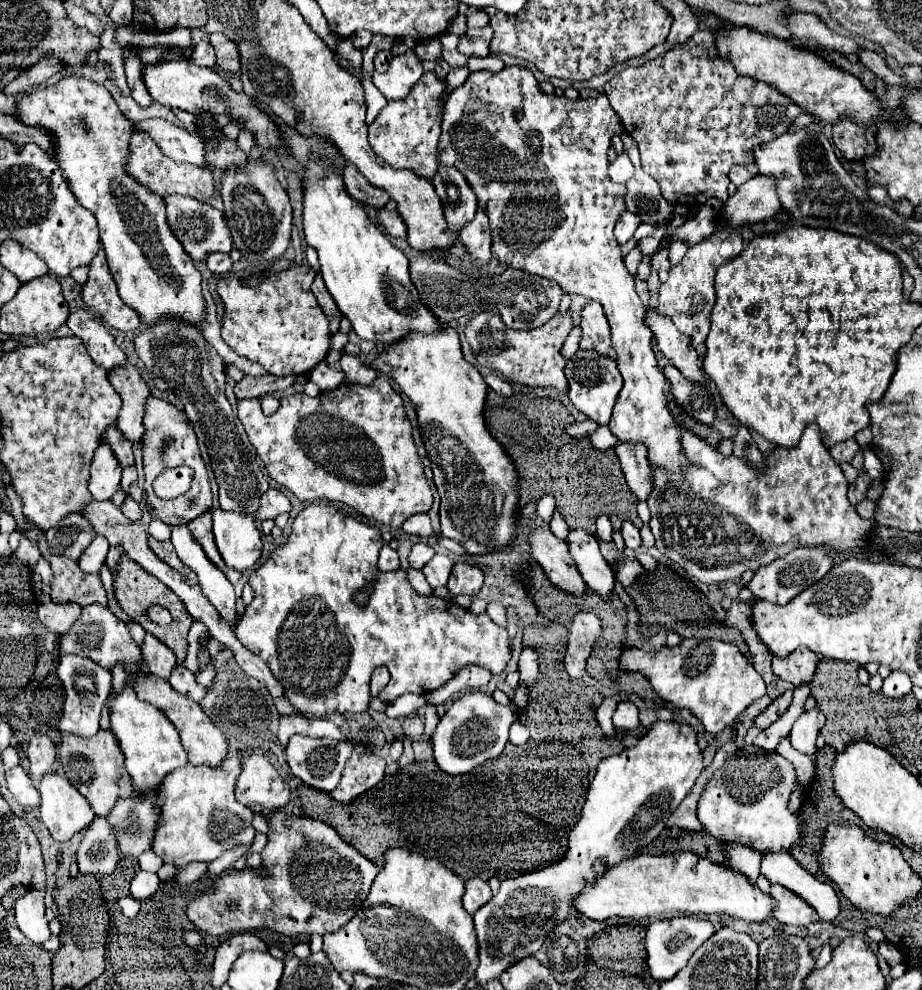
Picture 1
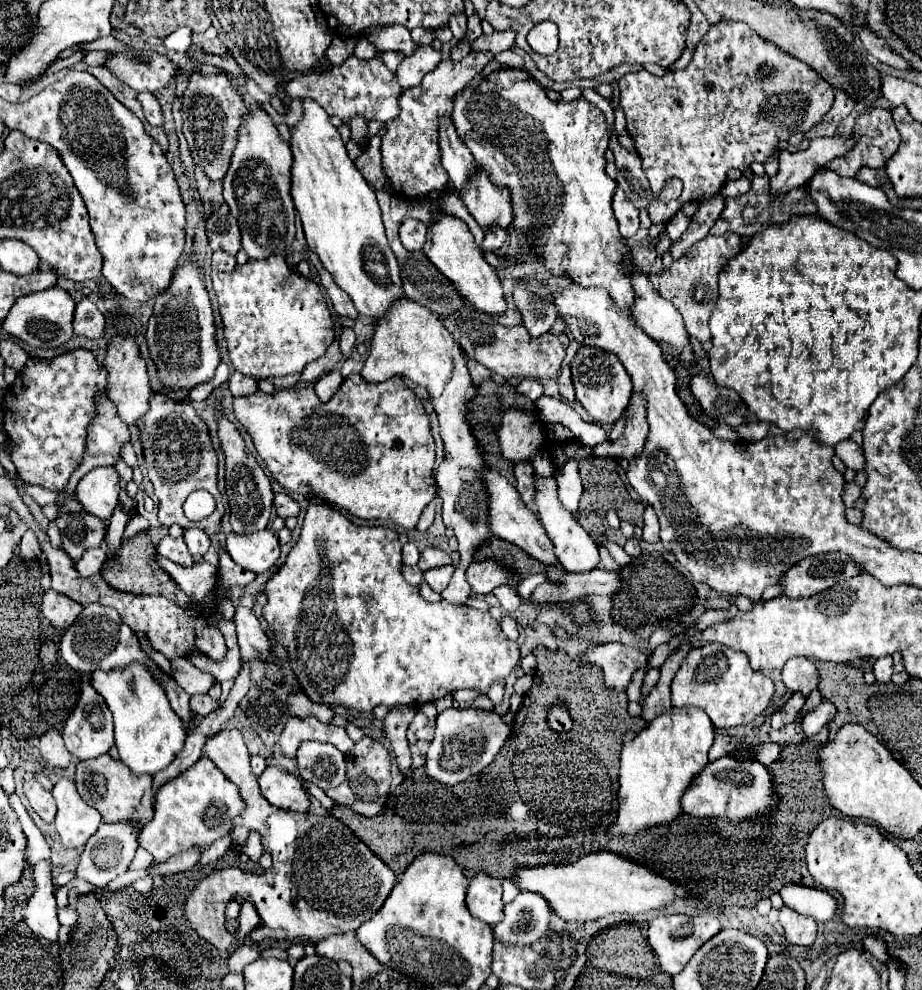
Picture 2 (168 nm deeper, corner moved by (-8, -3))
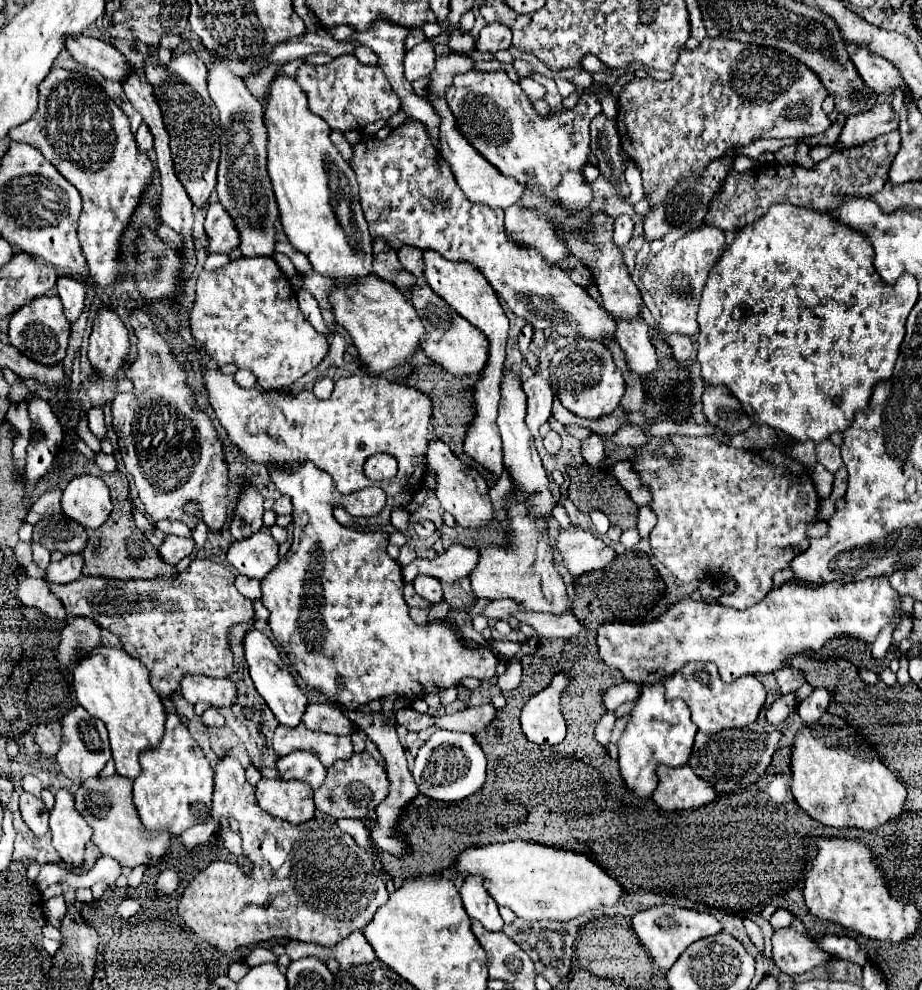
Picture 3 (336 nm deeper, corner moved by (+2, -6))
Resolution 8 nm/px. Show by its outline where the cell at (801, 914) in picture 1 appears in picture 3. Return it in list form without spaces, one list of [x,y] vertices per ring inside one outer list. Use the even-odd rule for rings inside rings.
[[[792,926],[776,930],[772,946],[772,960],[784,974],[804,974],[836,956],[820,950],[808,936],[796,932]]]

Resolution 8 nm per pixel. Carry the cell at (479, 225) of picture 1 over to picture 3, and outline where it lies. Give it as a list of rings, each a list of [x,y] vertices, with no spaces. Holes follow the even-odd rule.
[[[426,88],[426,100],[432,104],[434,112],[438,112],[440,116],[440,154],[442,158],[452,166],[454,178],[460,186],[460,190],[466,194],[468,200],[472,202],[482,202],[488,204],[492,208],[500,206],[500,208],[508,208],[510,204],[518,202],[522,198],[522,192],[526,190],[524,184],[516,182],[514,178],[506,178],[498,172],[498,168],[494,168],[486,158],[482,158],[482,154],[478,154],[474,150],[472,144],[468,144],[468,140],[462,136],[462,132],[456,128],[456,118],[450,110],[450,106],[446,104],[444,96],[434,96],[428,88]]]

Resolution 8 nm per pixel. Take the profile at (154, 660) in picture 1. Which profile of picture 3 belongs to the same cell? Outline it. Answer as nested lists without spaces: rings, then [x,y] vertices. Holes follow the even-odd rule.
[[[184,676],[182,696],[190,702],[208,702],[214,708],[232,708],[236,704],[236,684],[232,678],[210,678],[210,676]]]

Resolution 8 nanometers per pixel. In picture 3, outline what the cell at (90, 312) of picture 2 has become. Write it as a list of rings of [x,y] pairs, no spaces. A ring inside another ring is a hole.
[[[60,274],[56,280],[56,288],[58,288],[58,296],[64,304],[64,316],[70,322],[76,322],[76,318],[84,310],[84,298],[86,298],[86,290],[84,290],[82,282],[76,280],[74,276]]]

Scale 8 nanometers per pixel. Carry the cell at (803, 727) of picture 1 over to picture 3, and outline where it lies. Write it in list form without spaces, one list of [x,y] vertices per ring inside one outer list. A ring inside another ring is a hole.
[[[814,688],[812,694],[804,698],[798,706],[798,714],[804,720],[804,724],[812,724],[814,720],[818,720],[818,716],[822,716],[822,712],[828,710],[828,700],[830,694],[826,688]]]

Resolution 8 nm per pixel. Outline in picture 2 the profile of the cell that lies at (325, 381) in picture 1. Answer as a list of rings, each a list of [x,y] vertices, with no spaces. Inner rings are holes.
[[[404,299],[392,305],[388,317],[384,317],[380,325],[376,325],[372,351],[370,357],[364,361],[364,369],[360,371],[360,375],[366,381],[374,383],[386,381],[394,375],[404,375],[412,383],[428,389],[430,401],[440,421],[440,435],[444,439],[444,461],[440,463],[436,473],[438,495],[442,497],[442,519],[444,525],[454,531],[460,545],[460,563],[456,565],[452,579],[466,583],[464,571],[474,561],[474,553],[478,551],[478,547],[488,543],[492,531],[488,523],[490,495],[482,479],[482,469],[486,469],[486,463],[484,455],[480,453],[482,449],[472,433],[472,427],[466,421],[468,403],[476,397],[478,385],[470,377],[464,349],[456,343],[456,339],[444,327],[442,319],[436,313],[424,309],[422,305],[416,305],[410,299]]]

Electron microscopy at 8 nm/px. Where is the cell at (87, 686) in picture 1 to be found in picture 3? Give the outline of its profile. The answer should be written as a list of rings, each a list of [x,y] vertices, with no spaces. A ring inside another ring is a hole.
[[[82,706],[72,708],[72,712],[66,714],[62,720],[62,746],[56,756],[60,772],[74,782],[84,782],[86,778],[98,776],[110,758],[112,758],[112,750],[110,750],[108,732],[102,720],[92,718]]]

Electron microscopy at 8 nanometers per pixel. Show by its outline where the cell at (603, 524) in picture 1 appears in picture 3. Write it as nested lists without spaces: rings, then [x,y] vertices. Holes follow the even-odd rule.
[[[592,510],[588,516],[590,516],[592,524],[594,524],[594,530],[596,530],[600,536],[604,536],[604,534],[606,534],[606,530],[608,530],[608,526],[610,526],[608,518],[606,518],[600,510]]]

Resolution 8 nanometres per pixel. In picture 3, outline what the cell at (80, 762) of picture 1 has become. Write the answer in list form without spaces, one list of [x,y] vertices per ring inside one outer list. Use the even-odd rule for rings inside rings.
[[[114,774],[106,780],[90,778],[82,782],[74,800],[76,800],[76,810],[84,816],[88,826],[94,830],[92,844],[100,850],[102,856],[114,858],[124,868],[132,868],[140,864],[146,868],[158,866],[168,856],[172,836],[170,832],[164,830],[164,838],[158,838],[160,836],[158,832],[146,830],[138,818],[138,812],[136,812],[136,806],[132,804],[130,794],[132,794],[132,780]]]

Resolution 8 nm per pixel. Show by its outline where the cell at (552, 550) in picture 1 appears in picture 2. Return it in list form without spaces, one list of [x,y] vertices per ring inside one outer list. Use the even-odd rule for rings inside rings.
[[[484,469],[482,471],[482,477],[488,485],[488,491],[490,491],[490,529],[496,537],[524,549],[530,557],[538,559],[540,563],[546,563],[546,565],[558,565],[558,559],[556,559],[556,553],[554,553],[554,545],[546,533],[546,529],[542,527],[542,523],[538,521],[536,513],[532,513],[520,499],[520,493],[516,491],[514,485],[508,483],[506,477],[502,477],[500,473],[496,471],[490,471],[490,469]]]

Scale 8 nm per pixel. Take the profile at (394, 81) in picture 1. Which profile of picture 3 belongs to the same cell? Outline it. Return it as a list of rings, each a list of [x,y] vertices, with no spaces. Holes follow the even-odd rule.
[[[424,40],[422,44],[418,44],[406,52],[406,58],[404,58],[406,72],[404,74],[410,82],[418,80],[418,78],[430,76],[430,72],[434,70],[434,64],[436,64],[434,44],[432,44],[432,40]]]

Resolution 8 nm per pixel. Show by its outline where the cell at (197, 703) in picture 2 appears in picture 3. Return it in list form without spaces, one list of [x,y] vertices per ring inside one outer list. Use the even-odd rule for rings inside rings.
[[[208,708],[204,714],[202,714],[202,722],[206,726],[224,726],[224,716],[216,710],[216,708]]]

